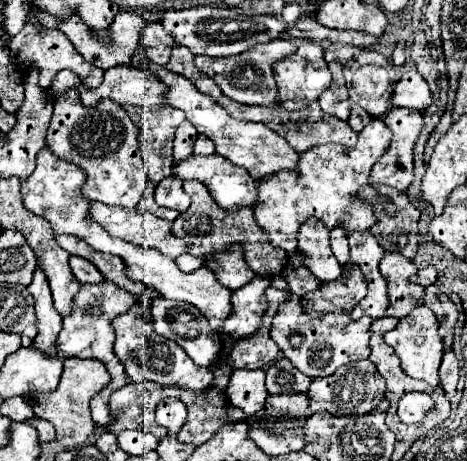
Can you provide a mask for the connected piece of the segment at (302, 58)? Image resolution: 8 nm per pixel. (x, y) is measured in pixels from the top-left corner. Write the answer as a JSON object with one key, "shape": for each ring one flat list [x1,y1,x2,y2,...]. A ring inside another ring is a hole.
{"shape":[[303,40,303,44,299,44,295,54,275,62,273,68,275,68,275,82,277,82,277,98,285,110,299,110,303,106,309,106,331,84,331,72,323,58,323,48,317,42]]}

